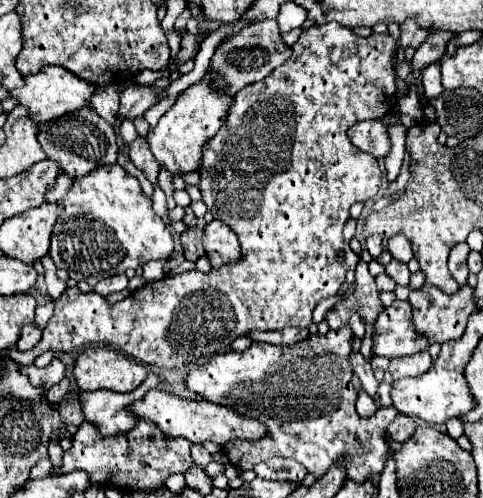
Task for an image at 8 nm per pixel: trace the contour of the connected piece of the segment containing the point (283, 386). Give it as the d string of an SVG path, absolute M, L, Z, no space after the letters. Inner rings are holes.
M348 326L340 330L330 330L326 336L310 336L304 342L292 346L274 346L266 342L254 342L244 352L226 352L218 354L204 366L194 366L188 372L188 390L204 396L210 402L224 404L234 408L240 414L254 416L262 420L268 428L266 438L258 442L230 442L224 446L230 462L238 470L252 470L258 462L264 462L274 456L282 458L296 458L300 464L306 466L316 478L320 478L340 456L348 456L348 478L362 482L380 474L384 462L388 458L388 444L384 434L390 422L398 412L393 406L377 409L374 415L366 418L358 416L356 412L356 390L352 386L352 370L350 370L350 354L352 354L352 340L354 334Z

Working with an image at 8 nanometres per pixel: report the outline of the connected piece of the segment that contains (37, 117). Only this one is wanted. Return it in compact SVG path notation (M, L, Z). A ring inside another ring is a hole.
M46 66L38 74L26 76L24 82L26 84L18 90L12 90L10 96L30 108L34 122L52 122L54 118L62 118L62 114L80 110L82 106L92 108L90 98L94 94L94 86L90 86L90 82L82 82L80 78L74 78L74 74L70 74L62 66Z

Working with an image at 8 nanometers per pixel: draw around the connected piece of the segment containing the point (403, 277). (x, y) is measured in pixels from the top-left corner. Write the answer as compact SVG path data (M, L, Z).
M392 260L388 266L386 266L386 274L400 286L408 286L408 278L410 278L410 270L404 262L400 260Z

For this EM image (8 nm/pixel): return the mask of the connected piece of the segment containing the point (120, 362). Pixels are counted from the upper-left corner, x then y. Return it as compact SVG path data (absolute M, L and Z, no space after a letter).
M92 348L78 356L74 376L78 388L84 392L102 388L130 392L146 380L148 370L112 348Z

